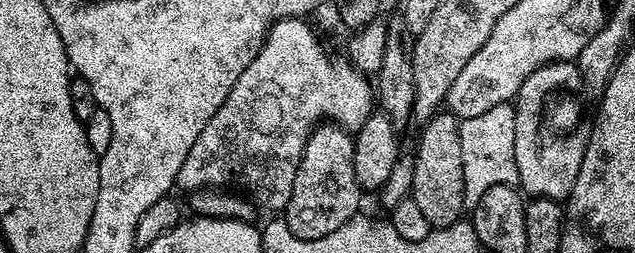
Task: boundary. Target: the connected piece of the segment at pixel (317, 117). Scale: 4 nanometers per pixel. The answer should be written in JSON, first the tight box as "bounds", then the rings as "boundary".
{"bounds":[176,18,376,213],"boundary":[[[305,18],[280,19],[267,31],[266,41],[260,53],[256,53],[252,65],[240,73],[224,105],[220,105],[212,121],[204,125],[204,133],[196,137],[196,145],[192,145],[178,174],[176,187],[179,192],[189,192],[191,189],[237,189],[239,192],[247,191],[242,193],[248,196],[255,208],[274,211],[270,213],[285,212],[292,197],[292,185],[296,181],[300,157],[314,128],[323,121],[333,121],[337,126],[354,133],[364,125],[364,121],[368,121],[370,115],[375,114],[376,91],[371,80],[345,58],[329,59],[321,41],[314,36],[313,29],[306,22]]]}

